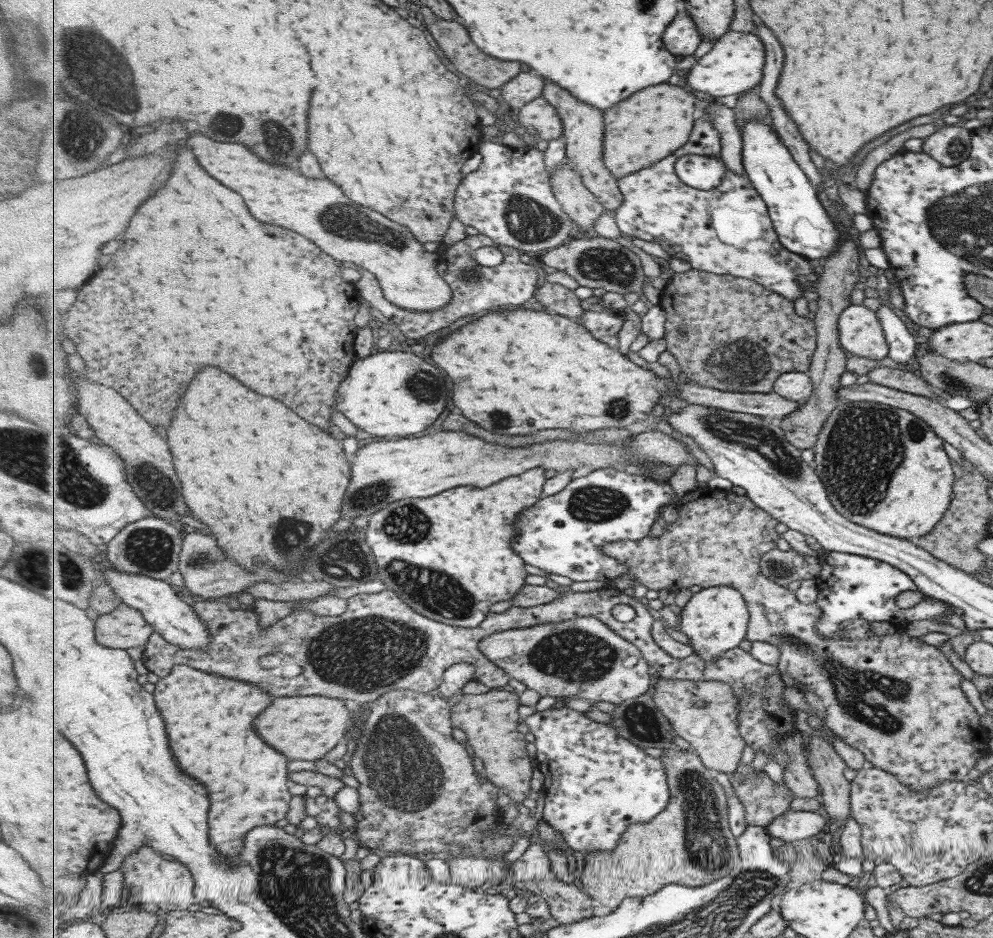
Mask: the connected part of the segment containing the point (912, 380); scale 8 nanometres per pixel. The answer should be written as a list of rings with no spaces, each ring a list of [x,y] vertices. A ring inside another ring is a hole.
[[[879,366],[867,372],[866,375],[872,383],[891,387],[904,393],[927,397],[934,401],[936,400],[932,388],[917,375],[914,369],[901,370]]]

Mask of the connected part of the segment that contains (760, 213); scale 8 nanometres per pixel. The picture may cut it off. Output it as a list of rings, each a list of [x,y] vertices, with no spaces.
[[[701,114],[701,117],[697,117],[694,130],[685,146],[657,164],[632,172],[618,181],[625,198],[623,206],[614,211],[619,229],[633,238],[658,243],[670,257],[690,263],[694,270],[751,279],[792,301],[803,298],[803,294],[800,293],[805,288],[803,279],[811,274],[809,259],[791,252],[779,241],[779,234],[775,231],[767,202],[763,200],[747,174],[738,174],[728,168],[722,184],[713,190],[693,188],[679,178],[676,163],[682,156],[699,155],[701,158],[709,158],[721,157],[721,154],[722,132],[714,127],[710,114]]]

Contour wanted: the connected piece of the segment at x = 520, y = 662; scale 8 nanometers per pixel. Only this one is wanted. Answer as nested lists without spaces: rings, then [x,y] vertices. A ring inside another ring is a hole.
[[[594,616],[498,632],[482,640],[479,646],[482,656],[502,668],[508,676],[525,684],[527,689],[535,691],[538,697],[585,699],[620,705],[627,700],[647,695],[656,681],[656,675],[639,647]]]

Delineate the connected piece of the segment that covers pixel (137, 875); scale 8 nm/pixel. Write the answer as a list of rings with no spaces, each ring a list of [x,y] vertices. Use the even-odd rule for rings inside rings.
[[[138,848],[129,854],[123,866],[123,883],[129,887],[129,907],[160,908],[165,911],[200,911],[209,906],[206,900],[197,900],[191,895],[195,888],[194,878],[185,864],[167,861],[160,852],[151,848]]]

